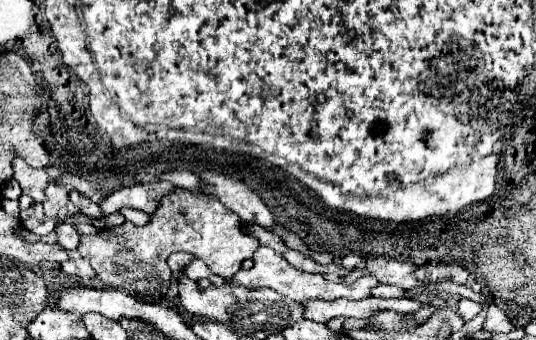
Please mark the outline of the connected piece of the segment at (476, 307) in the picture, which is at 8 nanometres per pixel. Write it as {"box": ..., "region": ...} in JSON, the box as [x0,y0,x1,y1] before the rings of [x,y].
{"box":[457,298,481,322],"region":[[[459,298],[459,302],[457,302],[457,314],[459,314],[465,322],[469,322],[479,310],[481,310],[481,304],[479,304],[479,302],[473,302],[473,300],[469,300],[469,298]]]}

